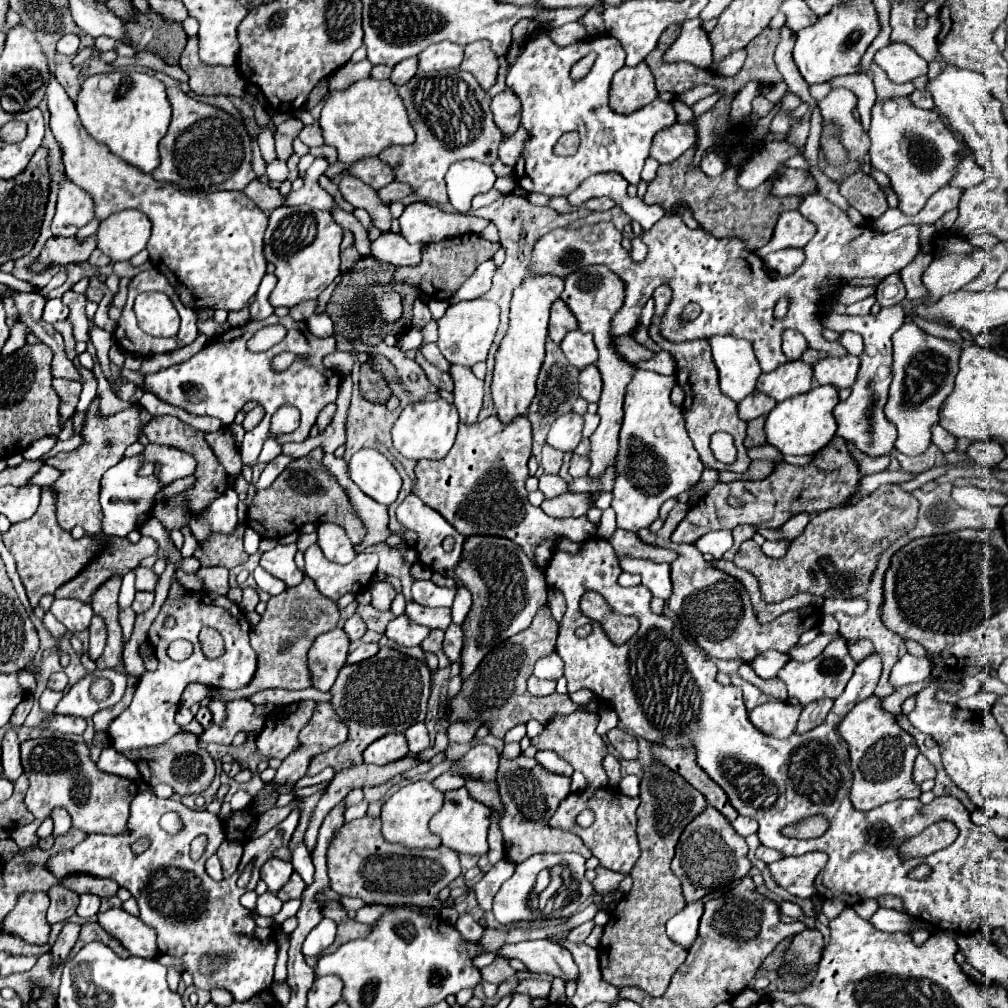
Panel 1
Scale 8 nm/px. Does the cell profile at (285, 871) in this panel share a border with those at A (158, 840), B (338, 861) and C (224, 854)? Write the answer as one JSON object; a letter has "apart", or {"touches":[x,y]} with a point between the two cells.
{"A":{"touches":[261,867]},"B":"apart","C":"apart"}

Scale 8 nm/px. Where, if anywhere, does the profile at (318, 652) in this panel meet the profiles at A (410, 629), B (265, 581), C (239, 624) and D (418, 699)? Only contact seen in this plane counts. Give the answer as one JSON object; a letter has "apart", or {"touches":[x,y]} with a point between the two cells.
{"A":"apart","B":"apart","C":"apart","D":{"touches":[337,676]}}

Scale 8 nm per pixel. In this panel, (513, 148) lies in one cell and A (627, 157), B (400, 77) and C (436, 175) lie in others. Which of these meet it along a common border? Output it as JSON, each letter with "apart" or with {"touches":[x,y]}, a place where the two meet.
{"A":{"touches":[525,141]},"B":"apart","C":{"touches":[498,149]}}

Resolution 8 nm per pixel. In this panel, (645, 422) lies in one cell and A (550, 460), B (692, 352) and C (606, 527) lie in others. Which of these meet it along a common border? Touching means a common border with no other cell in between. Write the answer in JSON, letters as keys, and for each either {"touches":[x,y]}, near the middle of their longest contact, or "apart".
{"A":"apart","B":{"touches":[691,439]},"C":{"touches":[615,516]}}

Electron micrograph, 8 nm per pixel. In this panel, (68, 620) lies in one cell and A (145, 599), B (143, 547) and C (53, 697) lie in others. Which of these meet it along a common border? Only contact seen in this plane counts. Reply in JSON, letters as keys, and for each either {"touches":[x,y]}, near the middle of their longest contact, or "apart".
{"A":"apart","B":{"touches":[75,599]},"C":"apart"}

